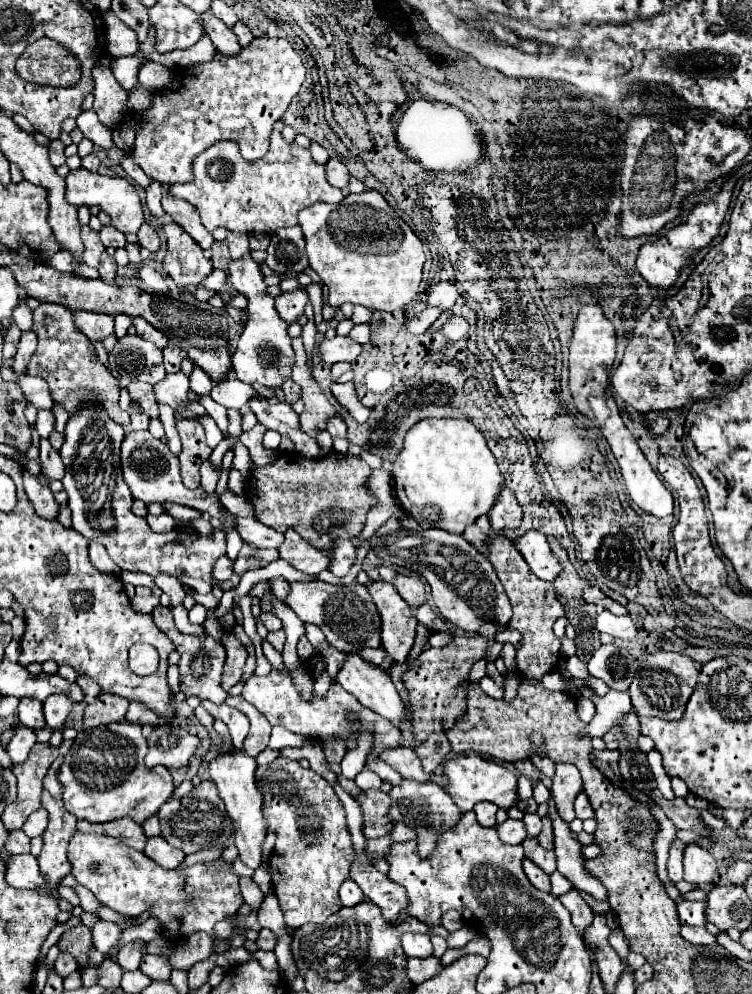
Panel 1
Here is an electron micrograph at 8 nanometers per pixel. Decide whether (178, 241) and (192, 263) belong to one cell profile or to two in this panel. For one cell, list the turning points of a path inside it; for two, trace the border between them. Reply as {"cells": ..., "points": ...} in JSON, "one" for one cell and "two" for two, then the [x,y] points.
{"cells":"one","points":[[182,255]]}

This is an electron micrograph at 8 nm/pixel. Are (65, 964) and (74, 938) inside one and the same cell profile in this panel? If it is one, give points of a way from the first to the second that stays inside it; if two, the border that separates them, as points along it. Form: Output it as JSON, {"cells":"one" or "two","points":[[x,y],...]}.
{"cells":"two","points":[[61,951],[72,953],[72,956],[79,963]]}

